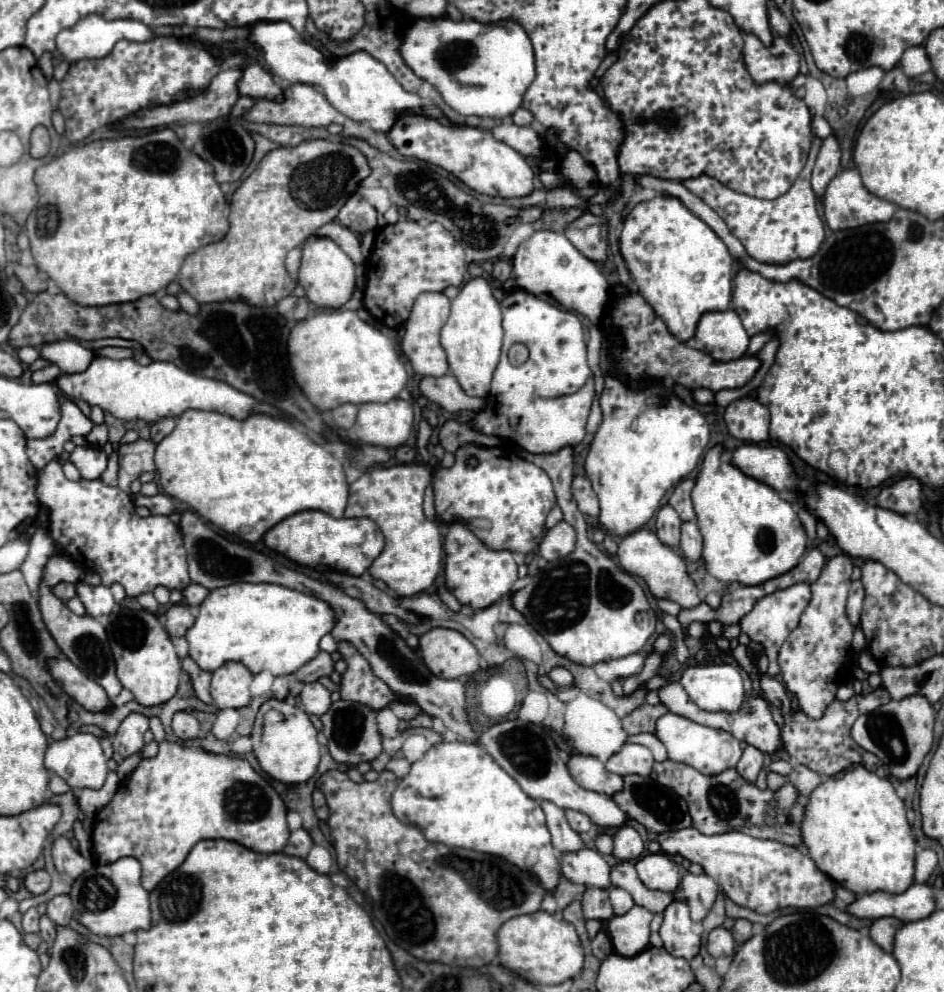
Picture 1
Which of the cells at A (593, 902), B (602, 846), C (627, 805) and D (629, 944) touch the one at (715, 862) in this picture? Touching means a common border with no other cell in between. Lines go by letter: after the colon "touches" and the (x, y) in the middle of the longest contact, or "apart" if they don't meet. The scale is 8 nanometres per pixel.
A: apart
B: apart
C: touches (673, 830)
D: apart

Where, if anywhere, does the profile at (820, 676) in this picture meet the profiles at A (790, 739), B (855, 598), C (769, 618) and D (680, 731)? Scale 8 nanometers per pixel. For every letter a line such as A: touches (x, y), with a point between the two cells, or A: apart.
A: touches (815, 718)
B: touches (845, 606)
C: touches (792, 629)
D: apart

